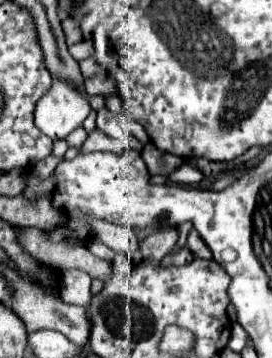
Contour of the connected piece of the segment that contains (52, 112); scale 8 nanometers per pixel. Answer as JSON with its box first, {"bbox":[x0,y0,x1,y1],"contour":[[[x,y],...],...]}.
{"bbox":[35,79,91,141],"contour":[[[53,79],[49,93],[37,103],[35,125],[53,141],[65,139],[71,131],[79,129],[89,115],[91,105],[73,85]]]}

